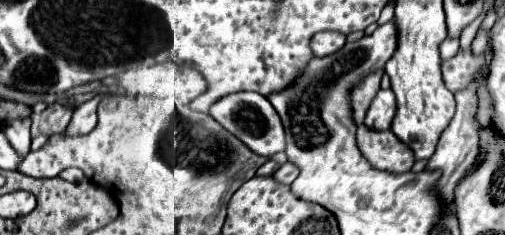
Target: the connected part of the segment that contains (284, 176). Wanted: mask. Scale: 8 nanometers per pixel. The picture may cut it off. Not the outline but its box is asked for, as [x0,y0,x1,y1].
[274,163,300,185]

